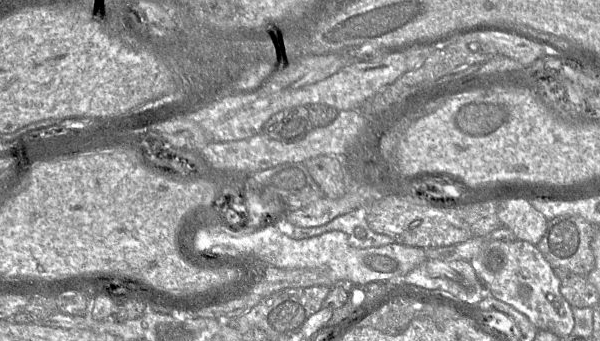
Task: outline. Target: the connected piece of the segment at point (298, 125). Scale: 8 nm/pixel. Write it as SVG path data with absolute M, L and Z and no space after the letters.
M326 104L287 108L271 116L261 133L284 143L299 141L314 127L330 124L338 113L336 108Z

